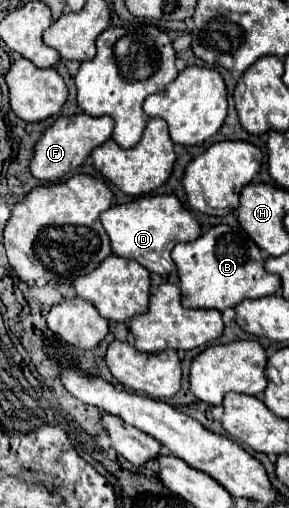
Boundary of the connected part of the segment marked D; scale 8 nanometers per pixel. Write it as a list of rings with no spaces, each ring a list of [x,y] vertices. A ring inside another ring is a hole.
[[[171,194],[143,196],[127,204],[113,206],[101,214],[101,224],[111,238],[111,250],[115,256],[137,260],[143,268],[155,274],[169,274],[175,270],[171,250],[179,242],[195,240],[201,234],[201,226],[195,216]]]

